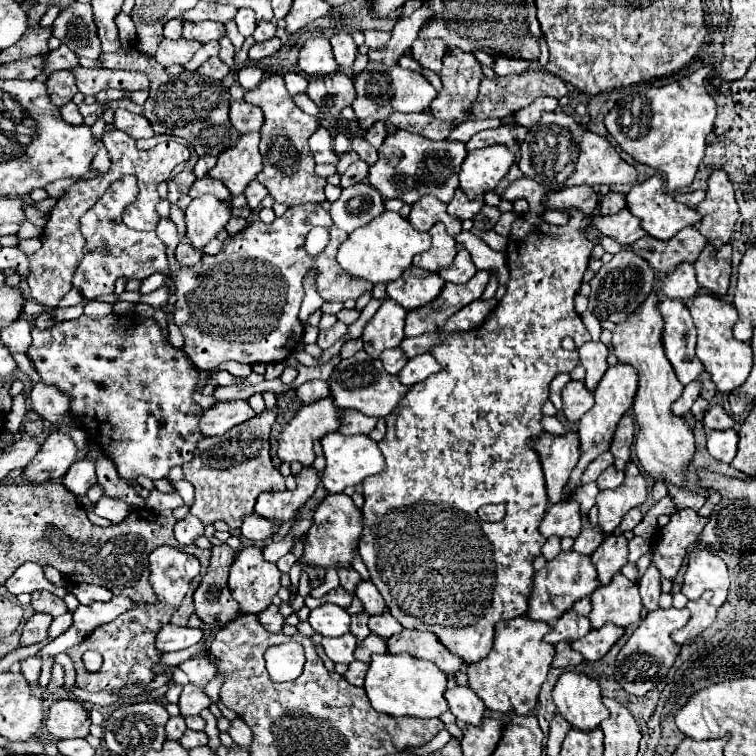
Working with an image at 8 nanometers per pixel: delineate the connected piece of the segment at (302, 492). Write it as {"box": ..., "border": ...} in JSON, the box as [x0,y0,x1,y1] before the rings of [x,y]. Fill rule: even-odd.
{"box":[255,467,321,522],"border":[[[312,467],[303,469],[304,475],[300,473],[299,478],[305,480],[298,481],[294,490],[261,494],[261,498],[257,498],[255,512],[263,514],[265,518],[277,518],[277,522],[287,522],[292,519],[296,511],[315,493],[321,481],[319,471]]]}

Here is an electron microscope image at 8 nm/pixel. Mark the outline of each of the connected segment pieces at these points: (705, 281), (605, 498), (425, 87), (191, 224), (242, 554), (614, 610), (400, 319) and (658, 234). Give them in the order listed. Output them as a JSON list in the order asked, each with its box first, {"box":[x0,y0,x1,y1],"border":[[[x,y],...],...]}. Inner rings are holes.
[{"box":[693,244,731,296],"border":[[[707,244],[693,266],[699,286],[717,296],[723,296],[727,292],[731,278],[731,248],[727,244],[719,250]]]},{"box":[597,462,647,534],"border":[[[629,462],[625,468],[625,480],[615,490],[599,492],[597,508],[599,508],[599,526],[605,534],[611,534],[621,518],[631,510],[641,506],[647,500],[647,482],[641,476],[637,464]]]},{"box":[351,62,437,120],"border":[[[369,62],[365,70],[355,74],[353,78],[357,98],[351,104],[357,118],[375,118],[385,120],[393,112],[423,112],[433,102],[437,90],[419,74],[413,70],[405,70],[399,64],[395,66],[383,66],[379,62]]]},{"box":[185,194,231,250],"border":[[[203,194],[193,198],[185,210],[187,238],[193,242],[197,250],[201,250],[209,240],[217,236],[225,228],[231,218],[231,204],[221,202],[211,194]]]},{"box":[229,544,281,614],"border":[[[247,544],[235,554],[233,564],[229,566],[229,588],[233,598],[239,602],[241,612],[257,614],[265,610],[277,590],[281,572],[273,562],[263,558],[263,552],[255,544]]]},{"box":[589,574,641,628],"border":[[[615,574],[609,586],[599,586],[591,594],[589,622],[593,628],[601,628],[605,622],[617,626],[629,626],[641,618],[641,598],[637,584],[629,582],[623,574]]]},{"box":[363,298,405,358],"border":[[[385,298],[375,316],[365,324],[363,330],[363,348],[371,358],[379,358],[379,354],[387,348],[395,348],[405,338],[405,308]]]},{"box":[627,174,701,240],"border":[[[659,174],[647,178],[645,182],[641,184],[635,184],[631,188],[631,192],[627,194],[627,208],[633,216],[637,216],[641,220],[641,228],[653,236],[653,238],[659,238],[659,240],[667,240],[667,238],[673,238],[677,232],[681,232],[683,228],[687,226],[697,226],[699,220],[701,220],[701,214],[687,206],[687,204],[679,204],[673,200],[673,196],[669,192],[663,190],[663,180]]]}]

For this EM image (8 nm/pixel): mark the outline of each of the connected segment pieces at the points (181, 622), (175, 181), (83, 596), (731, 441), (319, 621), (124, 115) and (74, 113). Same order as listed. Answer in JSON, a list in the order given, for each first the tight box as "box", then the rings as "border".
[{"box":[170,582,199,626],"border":[[[199,582],[192,583],[192,588],[190,586],[190,589],[184,597],[181,606],[179,607],[178,611],[172,616],[170,621],[171,623],[178,626],[187,626],[187,622],[190,616],[194,613],[193,594],[199,584]]]},{"box":[167,152,197,202],"border":[[[191,152],[191,158],[187,160],[185,168],[183,168],[177,176],[173,176],[173,178],[167,182],[167,186],[169,186],[169,194],[167,194],[167,198],[169,198],[171,202],[177,202],[183,194],[187,194],[189,186],[191,186],[193,180],[195,180],[195,174],[193,174],[193,166],[195,166],[195,162],[197,162],[197,154]]]},{"box":[71,584,113,604],"border":[[[95,584],[73,586],[71,592],[77,596],[77,600],[79,600],[81,604],[91,604],[93,600],[107,602],[107,600],[111,600],[111,596],[113,596],[113,594],[109,594],[109,590],[105,590],[105,588],[101,588],[101,586],[95,586]]]},{"box":[707,430,737,464],"border":[[[713,430],[707,434],[707,452],[719,460],[729,464],[737,454],[737,432],[735,430]]]},{"box":[309,604,351,638],"border":[[[321,604],[319,608],[311,610],[309,616],[309,624],[313,626],[313,630],[319,632],[321,636],[331,636],[331,638],[349,632],[349,622],[351,616],[347,614],[347,610],[333,604]]]},{"box":[113,110,155,140],"border":[[[115,110],[113,126],[115,126],[117,130],[123,130],[125,134],[129,134],[129,136],[135,138],[135,140],[139,140],[139,138],[151,138],[151,136],[155,134],[145,116],[133,114],[133,112],[129,112],[129,110]]]},{"box":[61,102,83,126],"border":[[[67,102],[67,104],[61,108],[61,116],[63,116],[63,120],[65,120],[67,124],[71,124],[71,126],[83,124],[83,116],[79,114],[75,102]]]}]

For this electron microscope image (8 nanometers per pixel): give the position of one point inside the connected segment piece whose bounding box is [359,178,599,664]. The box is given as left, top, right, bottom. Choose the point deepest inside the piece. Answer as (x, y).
(461, 439)

